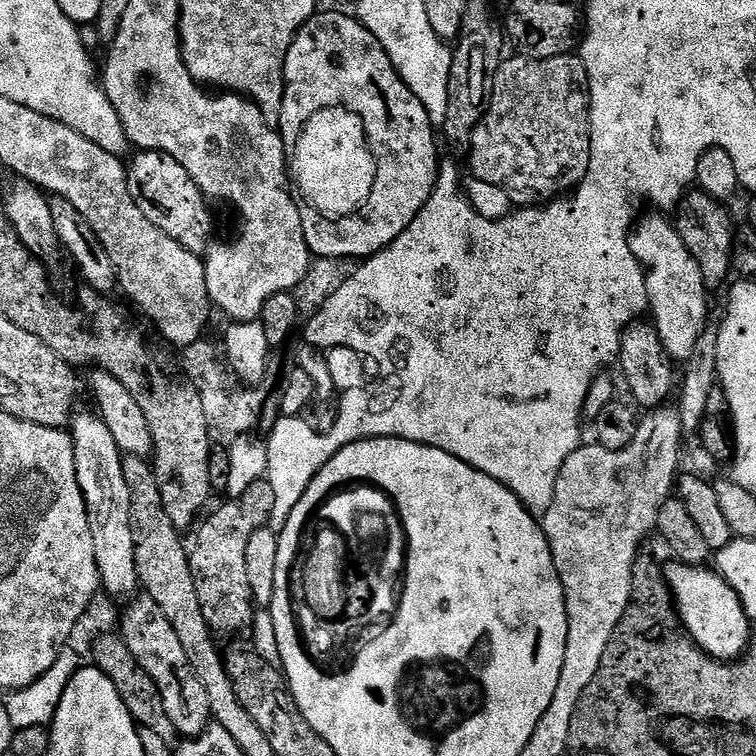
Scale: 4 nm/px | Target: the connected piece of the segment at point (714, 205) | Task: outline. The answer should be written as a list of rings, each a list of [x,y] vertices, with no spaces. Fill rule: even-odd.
[[[692,190],[681,199],[678,211],[674,216],[676,229],[680,232],[682,242],[694,254],[698,266],[702,270],[702,278],[709,289],[716,290],[724,283],[729,283],[728,275],[733,275],[732,244],[736,241],[737,225],[732,225],[732,216],[725,205],[714,199],[710,194],[699,190]],[[728,280],[728,281],[727,281]]]

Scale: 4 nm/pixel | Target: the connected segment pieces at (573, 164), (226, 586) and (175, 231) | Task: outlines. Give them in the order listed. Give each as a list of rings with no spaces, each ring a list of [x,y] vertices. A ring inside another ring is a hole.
[[[516,54],[513,60],[505,59],[496,70],[496,77],[492,83],[492,98],[488,102],[488,109],[482,118],[482,122],[474,130],[472,139],[471,175],[482,182],[490,182],[490,186],[498,186],[498,190],[506,190],[506,194],[512,199],[513,205],[520,208],[535,208],[551,204],[553,200],[571,193],[586,178],[586,170],[590,166],[590,94],[588,93],[588,75],[584,59],[578,54],[559,56],[558,58],[546,58],[545,60],[530,60],[523,54]]]
[[[263,478],[247,487],[238,497],[225,499],[224,502],[204,525],[201,523],[195,529],[196,545],[191,545],[188,553],[194,586],[198,589],[198,602],[202,602],[202,615],[213,633],[221,637],[232,636],[252,624],[254,601],[250,577],[246,575],[246,550],[250,547],[250,538],[254,538],[257,530],[272,519],[274,486]]]
[[[140,150],[131,157],[128,169],[128,185],[130,196],[138,202],[138,210],[162,230],[174,242],[178,242],[186,250],[197,254],[207,253],[212,236],[212,216],[208,213],[209,201],[202,194],[202,190],[190,178],[186,166],[164,152],[150,152]]]

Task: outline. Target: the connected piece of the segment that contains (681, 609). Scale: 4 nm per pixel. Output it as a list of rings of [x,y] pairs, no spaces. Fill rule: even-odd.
[[[679,562],[665,567],[663,574],[672,590],[676,611],[680,613],[680,620],[684,623],[684,629],[691,634],[692,641],[707,656],[716,660],[735,662],[741,659],[750,647],[748,639],[752,636],[753,625],[740,601],[740,595],[724,581],[724,577],[708,566]]]

